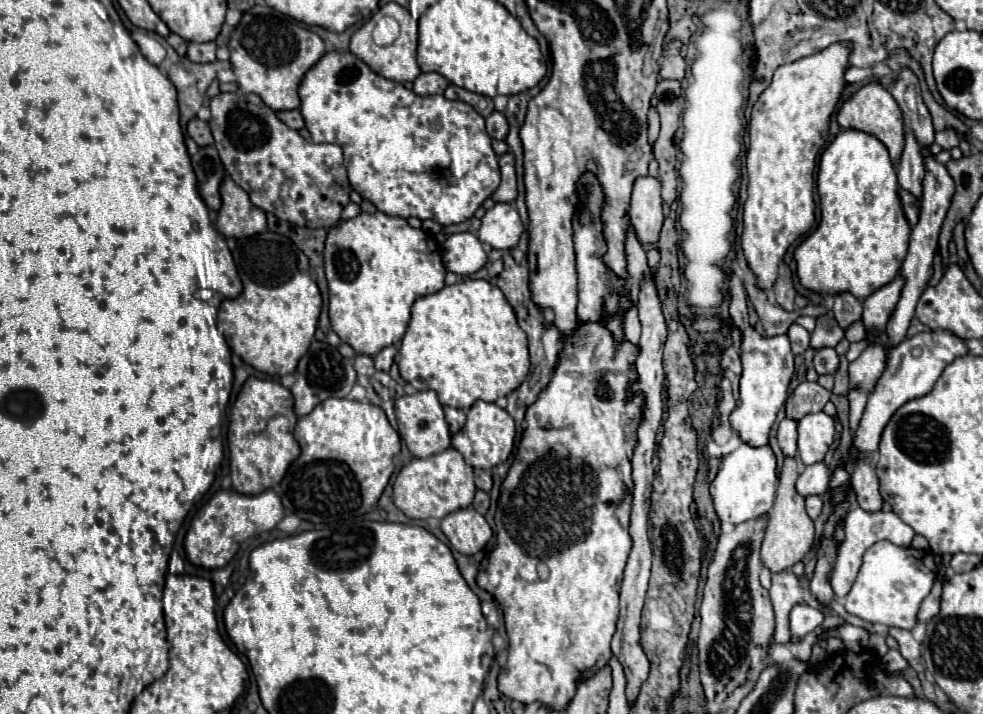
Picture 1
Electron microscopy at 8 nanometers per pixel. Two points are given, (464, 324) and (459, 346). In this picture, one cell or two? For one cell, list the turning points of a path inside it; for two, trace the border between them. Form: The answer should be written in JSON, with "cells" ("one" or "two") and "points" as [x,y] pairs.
{"cells":"one","points":[[462,335]]}

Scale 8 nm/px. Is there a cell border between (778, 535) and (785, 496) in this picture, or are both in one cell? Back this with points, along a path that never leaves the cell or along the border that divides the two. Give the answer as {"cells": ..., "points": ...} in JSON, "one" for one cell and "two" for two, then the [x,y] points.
{"cells":"one","points":[[779,525]]}

